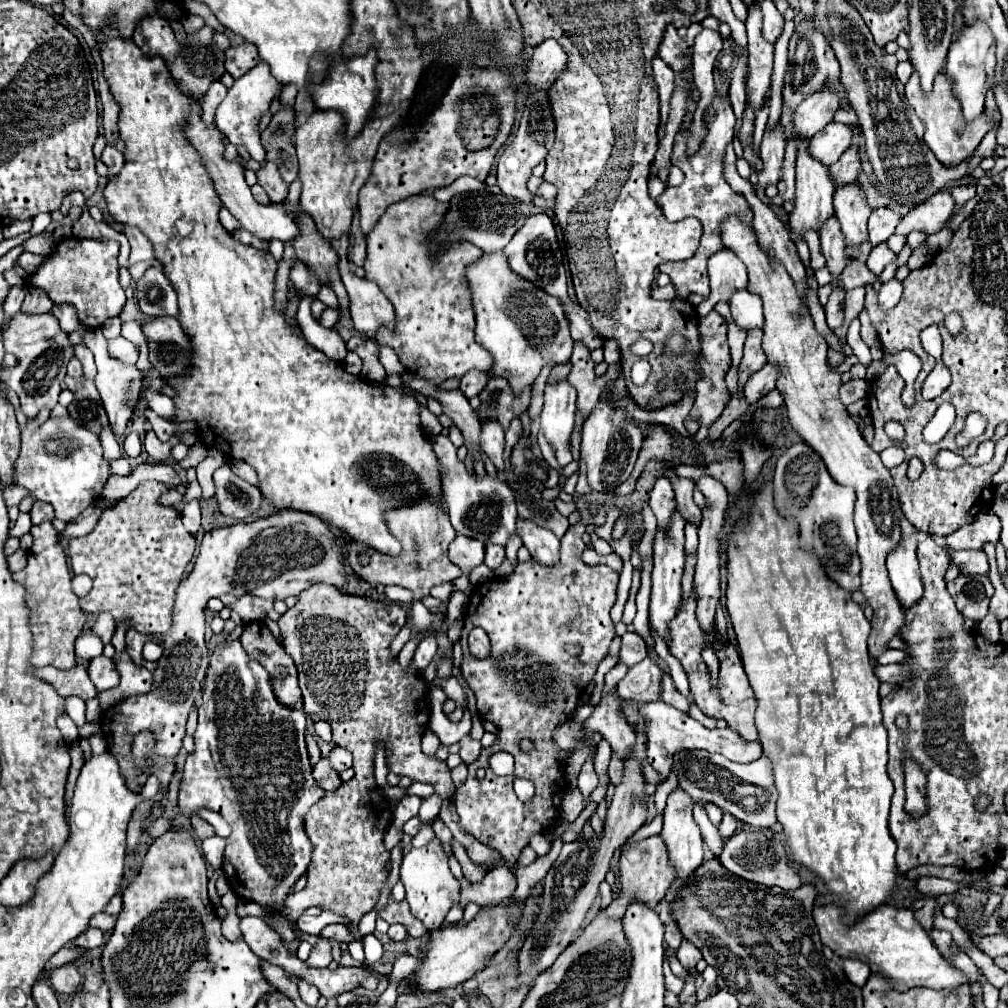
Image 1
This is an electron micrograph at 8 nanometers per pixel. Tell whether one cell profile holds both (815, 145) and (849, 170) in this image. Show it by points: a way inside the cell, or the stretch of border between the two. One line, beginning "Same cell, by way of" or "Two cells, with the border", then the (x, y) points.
Two cells, with the border (828, 166), (831, 166), (833, 163), (835, 163), (835, 161), (838, 161), (841, 158), (841, 155), (848, 148), (850, 148)

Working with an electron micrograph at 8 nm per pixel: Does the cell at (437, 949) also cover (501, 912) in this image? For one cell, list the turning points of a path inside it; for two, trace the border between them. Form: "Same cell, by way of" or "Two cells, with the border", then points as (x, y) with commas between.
Same cell, by way of (469, 937)

